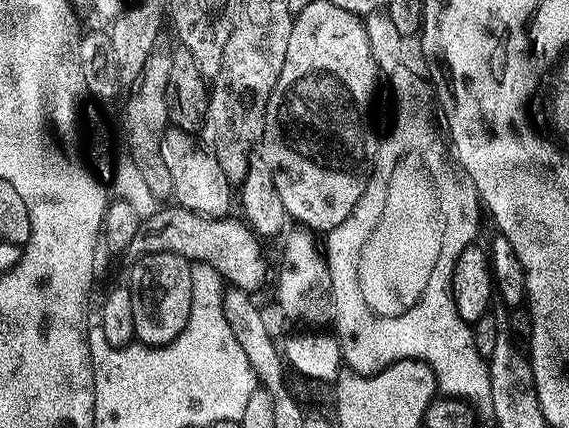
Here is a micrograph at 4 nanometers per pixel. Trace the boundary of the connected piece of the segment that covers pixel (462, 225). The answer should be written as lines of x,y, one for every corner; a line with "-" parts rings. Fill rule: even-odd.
409,64
398,66
396,72
389,74
388,82
394,89
394,127
379,144
378,154
376,150
373,155
370,179
356,208
342,224
325,235
324,257
330,270
333,302
332,330
342,350
342,361
353,373
375,374
392,362
417,360
429,366
437,389
443,395
465,398
471,405
486,408
490,405
490,368
487,359
476,348
471,323
464,321
456,312
454,293
450,290
456,260
460,252
477,239
474,237
478,234
478,221
484,218
484,210
479,198
444,198
446,210
442,210
442,198
438,198
438,166
442,166
442,158
450,158
452,154
447,149
447,139
440,130
438,135
434,127
436,106
432,101
432,86
423,75
422,78
-
438,214
446,214
446,246
438,261
436,276
427,286
422,305
406,311
406,306
424,286
438,254
442,234
-
373,313
394,315
377,318

